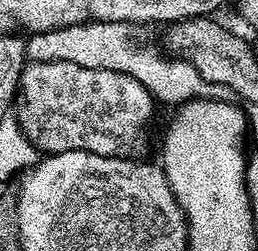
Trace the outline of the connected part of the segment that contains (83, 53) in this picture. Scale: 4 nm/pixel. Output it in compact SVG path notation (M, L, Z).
M87 22L69 25L28 37L27 57L36 62L65 62L80 64L85 68L101 68L102 71L119 71L133 76L149 88L158 103L173 107L190 102L194 98L216 99L219 102L235 102L231 88L205 81L191 62L165 55L159 48L149 48L137 38L138 30L128 22Z

